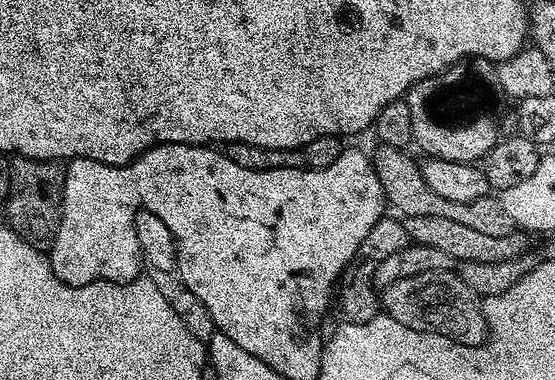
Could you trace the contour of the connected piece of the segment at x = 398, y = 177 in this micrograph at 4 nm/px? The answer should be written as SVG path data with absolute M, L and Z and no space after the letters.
M378 146L377 152L372 152L371 158L373 168L379 177L379 185L383 185L386 204L393 207L402 216L408 217L451 217L451 221L460 221L471 229L476 229L479 233L490 235L490 237L507 237L507 233L514 231L515 226L511 217L507 217L506 210L501 206L497 197L486 197L476 199L470 203L463 201L446 201L444 197L439 197L439 193L423 181L420 162L412 159L408 150L399 147Z

